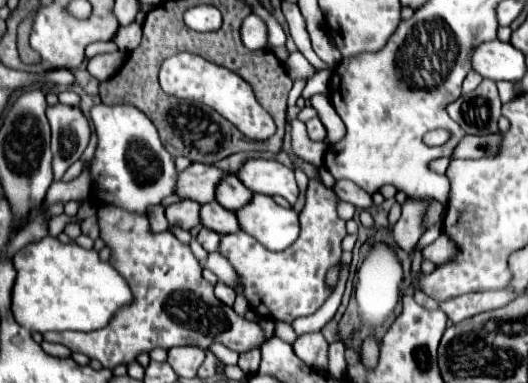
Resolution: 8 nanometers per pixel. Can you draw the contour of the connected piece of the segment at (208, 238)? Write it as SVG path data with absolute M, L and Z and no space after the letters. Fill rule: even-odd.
M203 227L203 229L197 233L195 239L201 243L201 247L203 247L207 253L213 253L213 251L217 251L217 247L219 247L219 239L221 239L221 235Z

